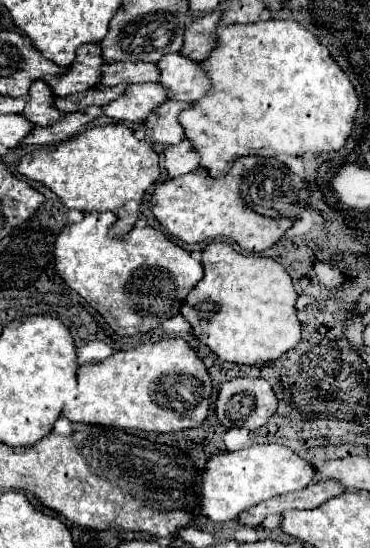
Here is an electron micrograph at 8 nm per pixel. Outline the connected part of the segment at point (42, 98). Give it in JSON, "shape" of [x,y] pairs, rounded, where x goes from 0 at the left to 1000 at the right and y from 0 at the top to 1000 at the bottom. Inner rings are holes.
{"shape":[[[105,144],[84,155],[78,184],[73,184],[62,210],[105,232],[170,221],[181,214],[181,206],[149,199],[149,181],[154,177],[138,170],[138,162],[127,162],[127,151]]]}

